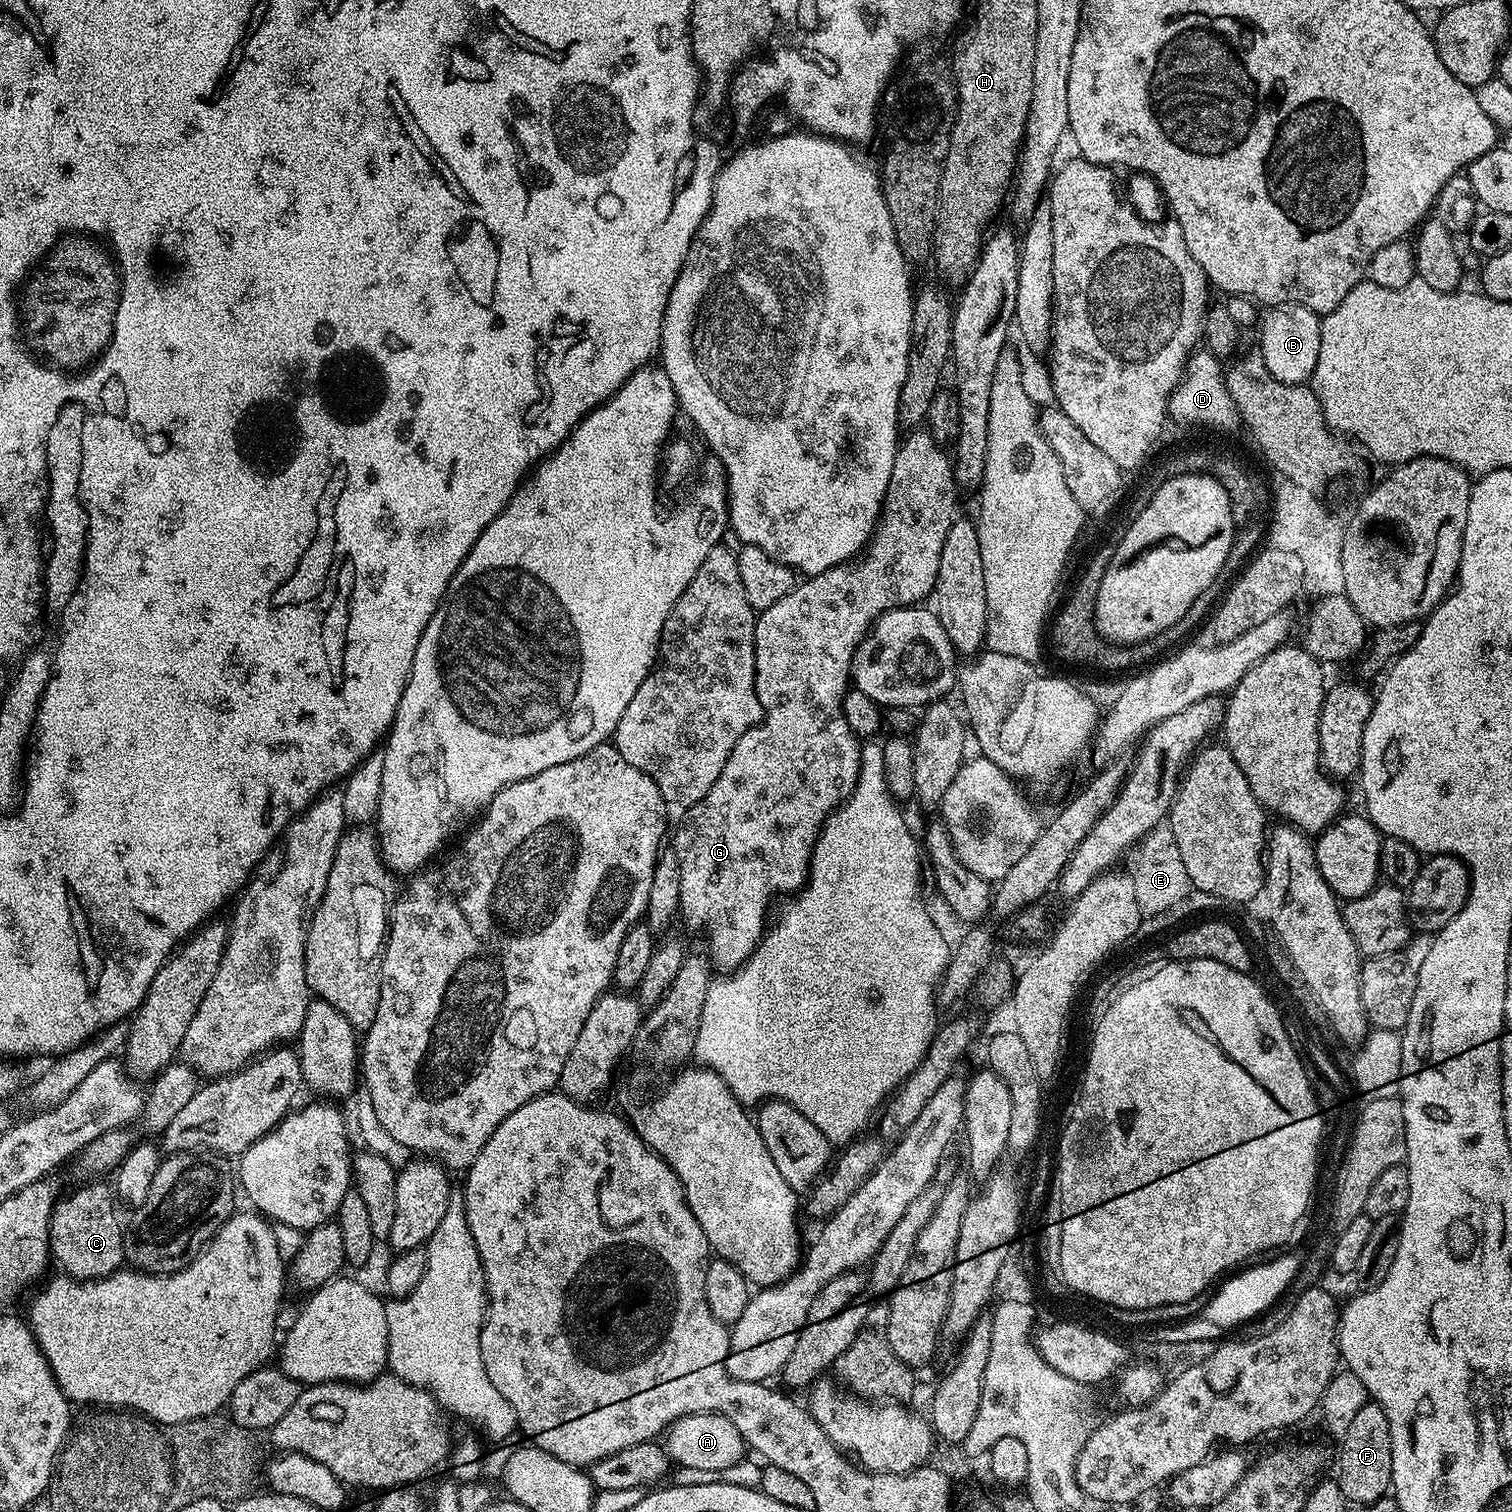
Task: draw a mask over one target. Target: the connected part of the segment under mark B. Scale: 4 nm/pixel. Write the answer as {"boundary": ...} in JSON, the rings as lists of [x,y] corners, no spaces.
{"boundary":[[[1284,302],[1271,305],[1260,320],[1258,351],[1268,373],[1287,385],[1307,383],[1317,365],[1321,341],[1321,317],[1301,303]]]}

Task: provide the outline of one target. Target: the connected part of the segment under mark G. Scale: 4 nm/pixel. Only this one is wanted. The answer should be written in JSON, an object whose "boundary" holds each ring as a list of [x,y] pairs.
{"boundary":[[[912,430],[908,437],[899,441],[896,457],[894,458],[894,470],[890,470],[890,484],[888,493],[884,495],[884,504],[880,507],[880,518],[873,532],[871,540],[866,545],[866,551],[859,558],[853,558],[847,564],[835,564],[830,570],[826,570],[817,576],[809,576],[801,579],[795,588],[786,594],[786,598],[778,598],[774,606],[759,613],[756,618],[756,693],[758,702],[764,711],[764,719],[759,724],[754,724],[730,750],[730,758],[726,758],[726,766],[722,766],[722,774],[718,774],[718,782],[710,786],[706,798],[702,798],[697,804],[692,805],[683,813],[684,821],[676,828],[676,843],[674,849],[678,858],[678,867],[681,870],[681,896],[679,915],[684,918],[684,924],[694,931],[708,932],[707,955],[713,969],[721,973],[731,974],[750,958],[750,954],[760,945],[760,940],[766,931],[764,919],[768,916],[768,903],[772,896],[787,897],[795,894],[804,886],[808,878],[808,865],[812,863],[812,851],[828,815],[835,812],[841,804],[847,800],[848,795],[854,790],[856,779],[860,773],[860,749],[861,741],[847,725],[843,716],[843,700],[845,693],[850,688],[850,673],[852,671],[852,659],[856,653],[856,647],[863,642],[873,622],[884,612],[892,608],[916,606],[927,601],[932,595],[932,587],[938,578],[938,558],[942,558],[942,542],[946,542],[946,530],[950,530],[954,519],[952,511],[956,508],[956,479],[952,477],[952,462],[949,453],[939,444],[932,433],[927,430]]]}

